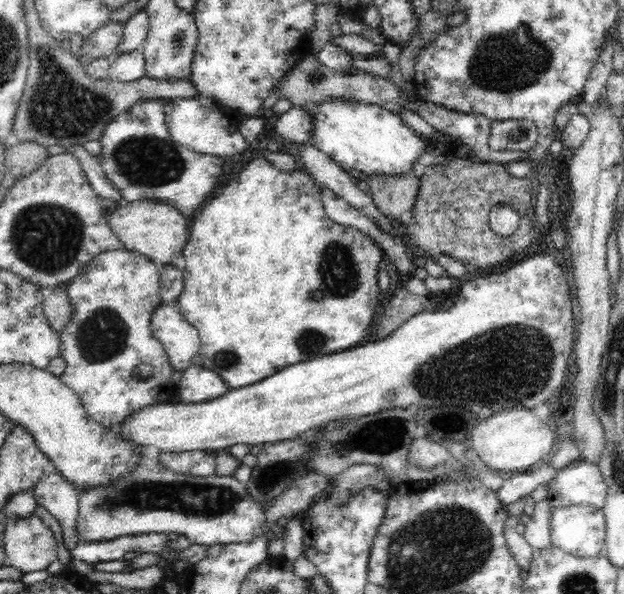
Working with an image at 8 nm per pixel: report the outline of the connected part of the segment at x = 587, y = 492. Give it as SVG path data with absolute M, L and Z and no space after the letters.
M578 458L564 466L547 482L551 506L586 505L603 508L608 485L596 463Z

